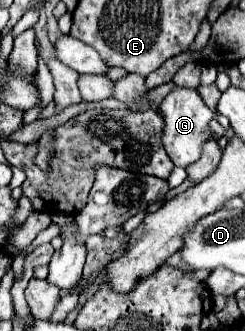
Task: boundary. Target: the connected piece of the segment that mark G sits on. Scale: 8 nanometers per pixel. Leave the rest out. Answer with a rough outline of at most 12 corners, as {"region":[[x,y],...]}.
{"region":[[192,87],[162,101],[162,145],[176,167],[196,163],[216,117]]}

